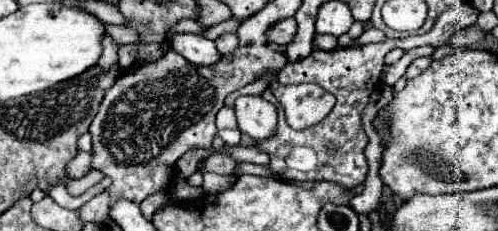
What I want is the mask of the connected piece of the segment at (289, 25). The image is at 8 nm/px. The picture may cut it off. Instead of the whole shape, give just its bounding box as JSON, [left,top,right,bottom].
[269,17,297,45]

